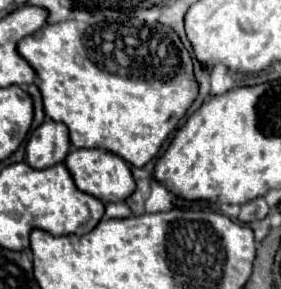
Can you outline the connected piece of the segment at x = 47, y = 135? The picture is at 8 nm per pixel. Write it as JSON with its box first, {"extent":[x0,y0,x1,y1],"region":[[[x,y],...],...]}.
{"extent":[26,120,70,170],"region":[[[44,120],[32,134],[26,144],[26,164],[42,170],[54,164],[64,162],[66,154],[70,152],[70,138],[68,128],[62,122]]]}

